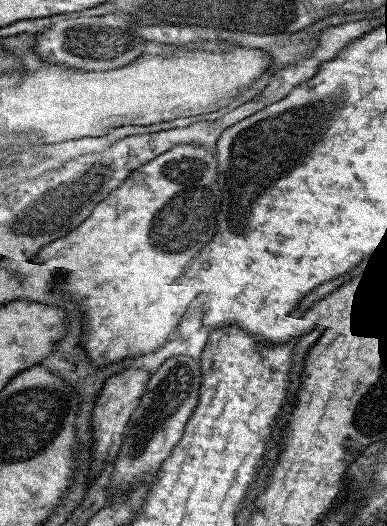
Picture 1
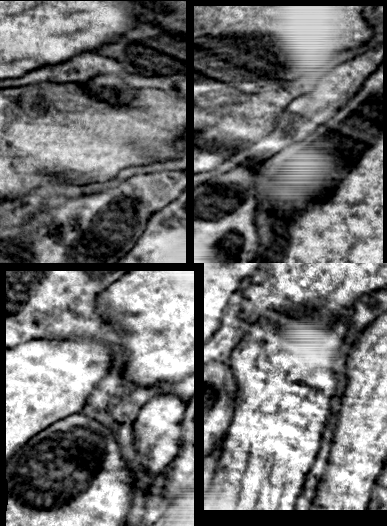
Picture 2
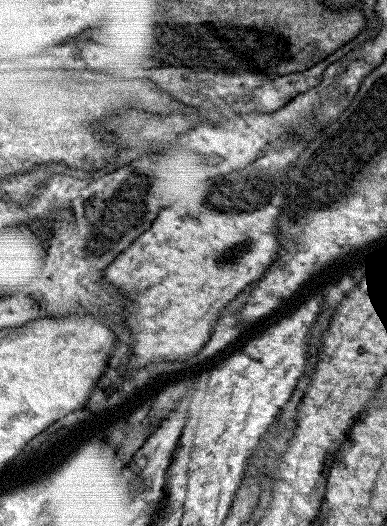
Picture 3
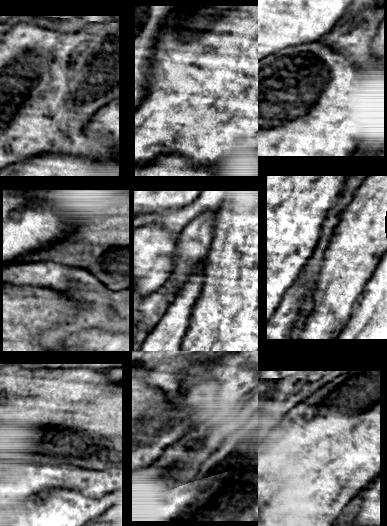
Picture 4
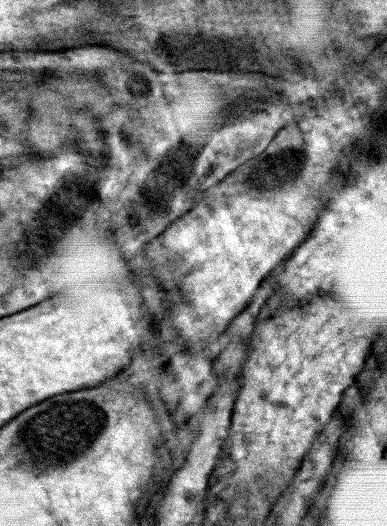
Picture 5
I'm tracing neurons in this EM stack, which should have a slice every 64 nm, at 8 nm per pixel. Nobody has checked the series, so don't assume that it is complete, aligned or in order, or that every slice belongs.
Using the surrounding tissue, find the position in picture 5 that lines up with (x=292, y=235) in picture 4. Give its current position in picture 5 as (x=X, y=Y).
(x=313, y=401)

